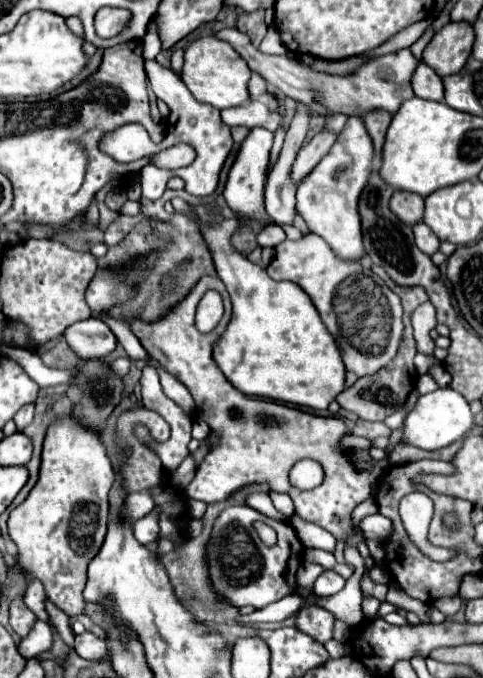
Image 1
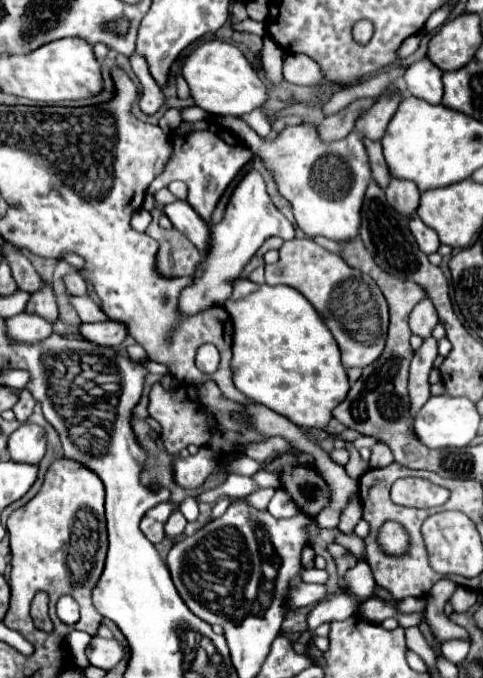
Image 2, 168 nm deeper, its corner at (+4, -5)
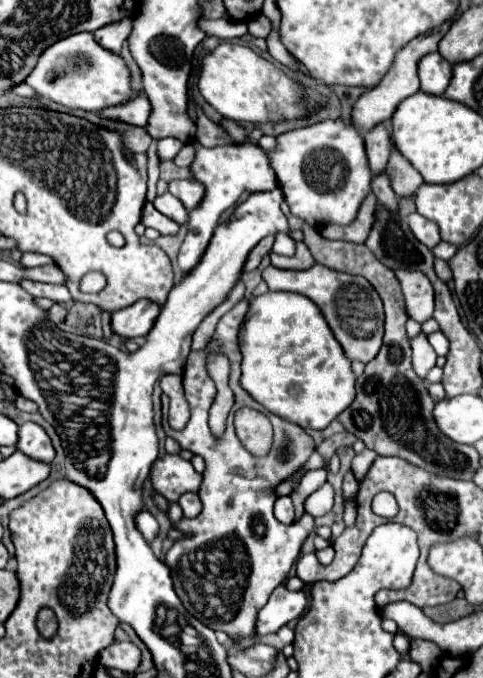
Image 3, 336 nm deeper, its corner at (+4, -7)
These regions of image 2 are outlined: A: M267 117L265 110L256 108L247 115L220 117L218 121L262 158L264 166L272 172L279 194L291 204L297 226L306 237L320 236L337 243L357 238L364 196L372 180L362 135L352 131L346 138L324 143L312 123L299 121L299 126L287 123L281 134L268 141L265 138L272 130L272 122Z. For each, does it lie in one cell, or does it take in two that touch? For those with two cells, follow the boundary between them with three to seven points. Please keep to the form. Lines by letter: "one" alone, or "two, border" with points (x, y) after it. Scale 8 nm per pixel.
A: two, border (240, 116), (252, 129), (264, 139)

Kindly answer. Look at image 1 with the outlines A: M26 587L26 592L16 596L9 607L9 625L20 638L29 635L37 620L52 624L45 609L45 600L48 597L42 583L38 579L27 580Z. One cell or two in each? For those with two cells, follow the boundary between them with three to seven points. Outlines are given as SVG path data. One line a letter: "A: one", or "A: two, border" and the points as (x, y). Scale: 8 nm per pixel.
A: two, border (24, 594), (24, 604), (37, 619)

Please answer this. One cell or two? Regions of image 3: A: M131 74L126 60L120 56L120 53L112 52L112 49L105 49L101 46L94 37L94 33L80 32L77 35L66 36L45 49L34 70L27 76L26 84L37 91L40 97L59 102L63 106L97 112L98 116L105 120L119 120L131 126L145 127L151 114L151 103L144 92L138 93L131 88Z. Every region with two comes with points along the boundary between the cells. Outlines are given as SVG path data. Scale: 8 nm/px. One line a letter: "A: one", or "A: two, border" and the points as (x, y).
A: two, border (139, 94), (124, 104), (106, 107), (97, 112)

